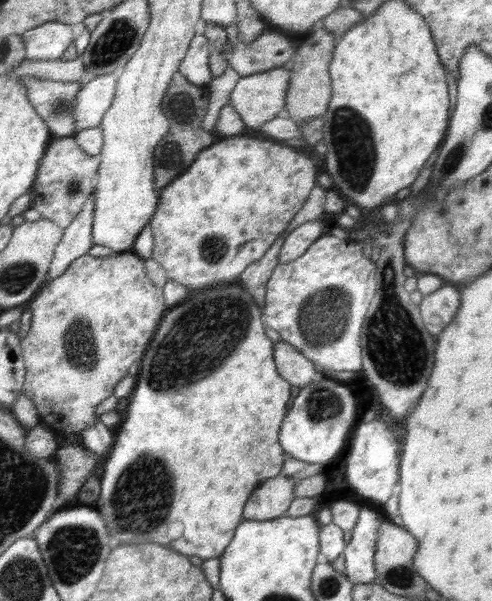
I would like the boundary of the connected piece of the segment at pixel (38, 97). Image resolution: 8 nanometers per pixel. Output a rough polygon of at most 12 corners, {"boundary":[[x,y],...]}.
{"boundary":[[17,76],[58,138],[74,135],[83,81]]}

